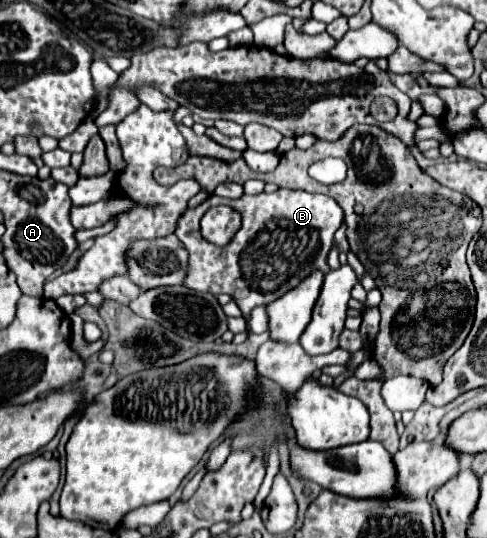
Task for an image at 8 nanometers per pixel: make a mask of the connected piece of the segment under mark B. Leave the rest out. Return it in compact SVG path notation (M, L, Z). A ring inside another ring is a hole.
M277 188L275 192L261 192L261 194L253 194L253 196L243 194L241 198L235 198L235 200L211 194L199 206L187 208L177 220L175 236L185 244L187 252L189 252L189 272L183 280L183 286L187 286L195 292L209 292L213 296L229 294L241 308L243 318L249 320L249 312L255 306L263 306L263 304L269 304L269 302L281 298L285 292L289 292L301 280L305 280L313 270L325 270L325 272L329 270L327 254L333 246L333 236L335 236L335 230L341 226L341 222L343 222L343 210L333 198L323 196L323 194L311 194L305 190ZM219 205L235 206L243 216L241 230L223 248L217 248L217 246L209 244L207 240L203 240L201 232L199 232L199 220L203 218L203 214L212 206Z

